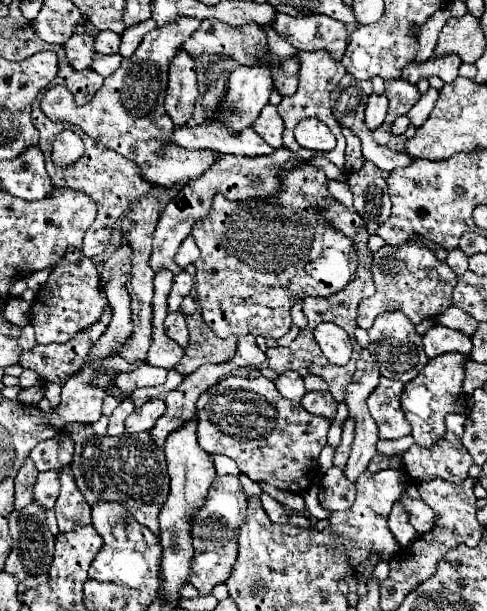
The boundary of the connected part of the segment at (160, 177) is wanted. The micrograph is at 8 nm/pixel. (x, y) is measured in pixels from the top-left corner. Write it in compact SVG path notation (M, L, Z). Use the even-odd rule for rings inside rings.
M183 18L165 26L151 30L141 46L135 50L131 58L125 58L117 72L105 78L103 86L97 90L93 100L85 106L75 106L71 92L65 86L53 86L45 92L41 100L41 110L51 120L71 122L83 128L83 132L107 146L109 150L119 152L127 160L139 164L143 178L153 186L171 188L177 182L193 180L207 172L213 164L211 150L187 150L177 144L171 144L169 138L175 132L173 120L167 116L165 104L165 88L167 88L167 70L181 48L183 40L187 40L197 28L201 20Z

